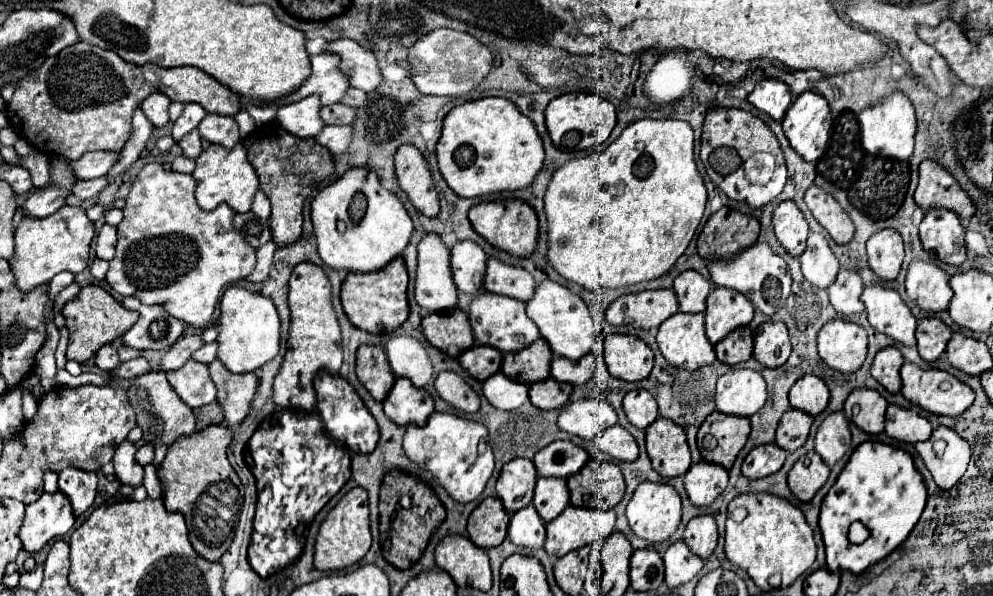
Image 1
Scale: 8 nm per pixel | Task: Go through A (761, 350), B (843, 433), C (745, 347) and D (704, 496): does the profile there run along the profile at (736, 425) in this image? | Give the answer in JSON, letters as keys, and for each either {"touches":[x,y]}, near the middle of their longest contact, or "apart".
{"A":"apart","B":"apart","C":"apart","D":{"touches":[716,463]}}

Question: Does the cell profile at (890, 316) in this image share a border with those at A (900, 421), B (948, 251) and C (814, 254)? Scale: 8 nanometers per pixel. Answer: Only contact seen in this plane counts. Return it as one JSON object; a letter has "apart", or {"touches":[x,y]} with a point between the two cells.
{"A":"apart","B":"apart","C":"apart"}

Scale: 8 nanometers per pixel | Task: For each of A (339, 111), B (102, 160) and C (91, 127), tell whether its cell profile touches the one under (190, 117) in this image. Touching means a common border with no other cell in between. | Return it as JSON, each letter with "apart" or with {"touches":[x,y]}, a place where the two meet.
{"A":"apart","B":"apart","C":{"touches":[198,104]}}

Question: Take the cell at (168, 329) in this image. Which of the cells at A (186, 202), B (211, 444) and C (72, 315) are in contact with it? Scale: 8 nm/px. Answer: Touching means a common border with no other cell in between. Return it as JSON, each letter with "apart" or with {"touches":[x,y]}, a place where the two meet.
{"A":{"touches":[160,306]},"B":"apart","C":{"touches":[134,323]}}

